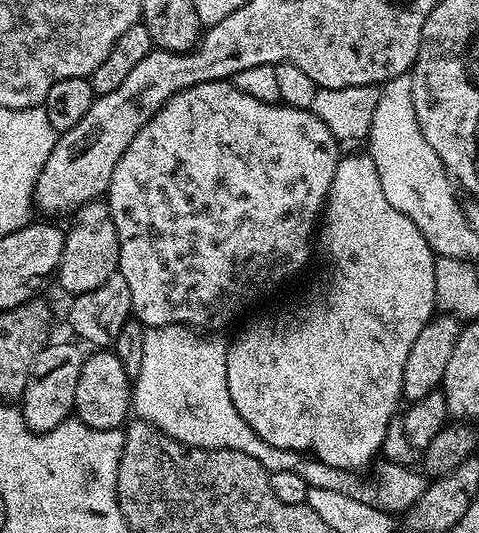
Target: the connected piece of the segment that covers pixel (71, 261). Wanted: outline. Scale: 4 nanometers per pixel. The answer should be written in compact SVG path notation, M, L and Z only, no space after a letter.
M107 200L86 203L76 210L71 221L72 226L67 226L64 235L58 278L60 277L60 285L68 295L75 295L94 291L94 287L102 287L102 283L106 283L106 279L110 279L110 275L117 272L120 264L120 244Z

